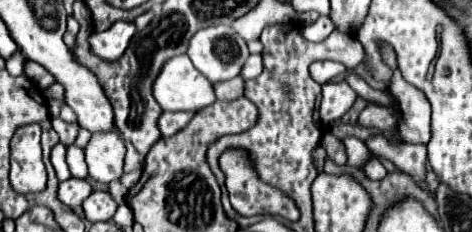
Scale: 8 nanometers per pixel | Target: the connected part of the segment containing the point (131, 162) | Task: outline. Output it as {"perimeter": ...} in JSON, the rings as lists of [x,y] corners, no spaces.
{"perimeter":[[[123,139],[125,147],[127,147],[127,155],[125,155],[125,171],[133,171],[133,169],[141,169],[143,167],[143,155],[137,153],[137,149],[131,145],[131,141]]]}

